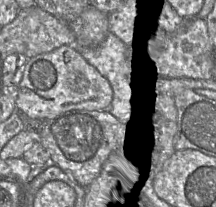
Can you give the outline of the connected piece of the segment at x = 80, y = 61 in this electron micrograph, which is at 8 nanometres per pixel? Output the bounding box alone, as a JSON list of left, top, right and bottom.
[16,45,110,119]

